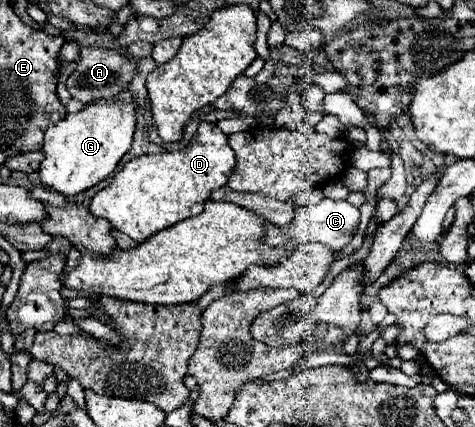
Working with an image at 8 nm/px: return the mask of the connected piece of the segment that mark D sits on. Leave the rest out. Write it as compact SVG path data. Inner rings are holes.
M200 122L194 140L180 152L146 154L130 160L122 172L114 176L110 186L100 190L92 202L90 212L94 218L106 218L112 228L124 232L136 242L144 242L152 234L204 210L204 202L212 190L226 186L236 156L228 146L228 136L210 122Z

